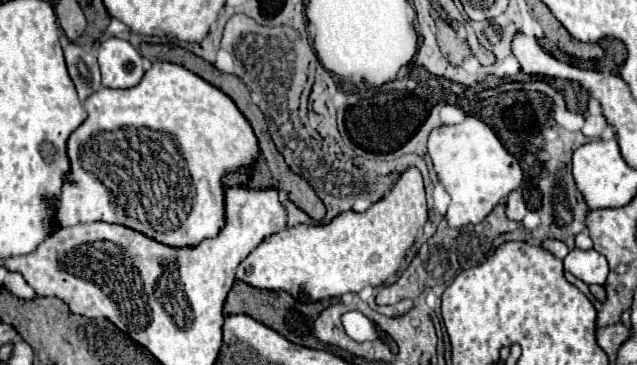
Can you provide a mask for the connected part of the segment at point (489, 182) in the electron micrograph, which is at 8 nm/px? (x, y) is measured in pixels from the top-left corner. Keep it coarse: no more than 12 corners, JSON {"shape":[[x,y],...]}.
{"shape":[[475,115],[429,135],[451,227],[483,221],[523,181]]}

